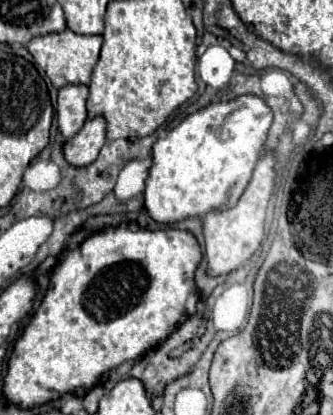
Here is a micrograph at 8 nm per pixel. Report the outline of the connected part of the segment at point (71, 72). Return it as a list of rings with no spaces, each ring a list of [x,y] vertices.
[[[64,29],[60,33],[48,33],[48,35],[38,35],[28,43],[28,51],[36,59],[36,63],[44,69],[44,73],[50,77],[52,85],[56,89],[64,85],[74,85],[74,83],[90,83],[92,67],[98,61],[102,47],[102,35],[78,35],[72,33],[70,29]]]

